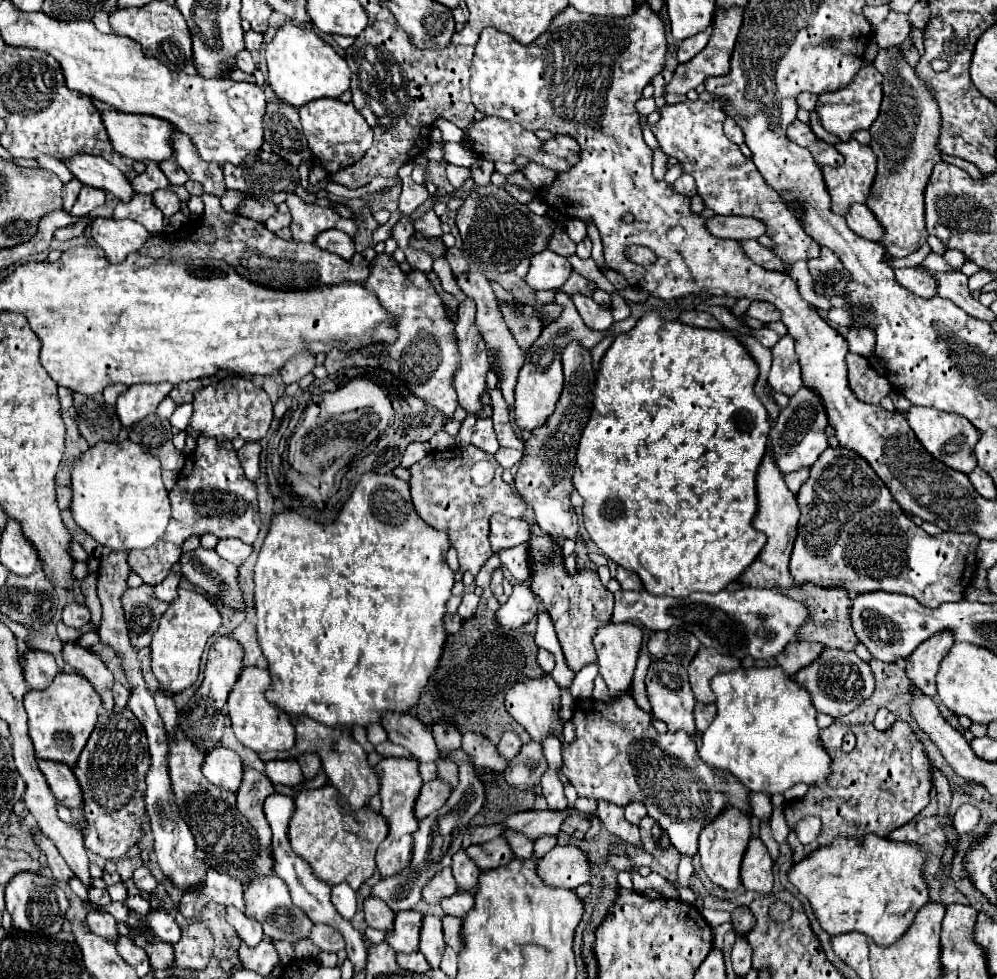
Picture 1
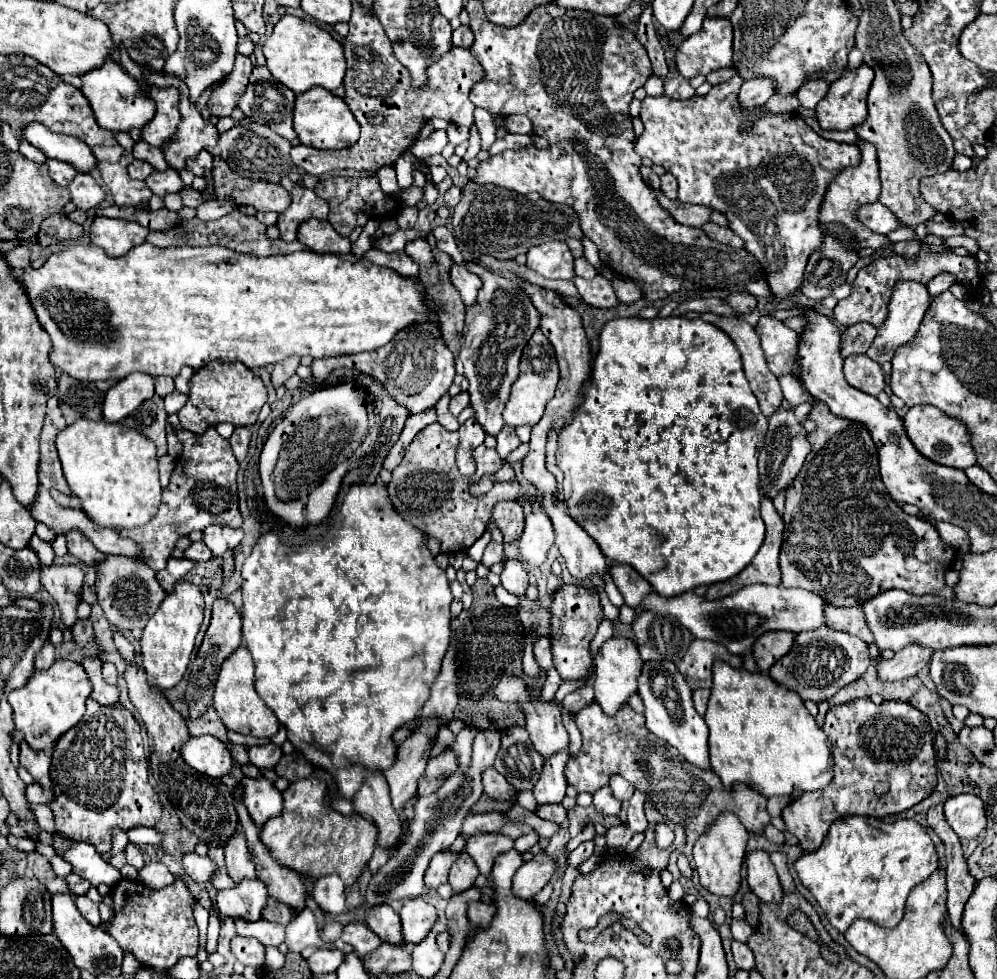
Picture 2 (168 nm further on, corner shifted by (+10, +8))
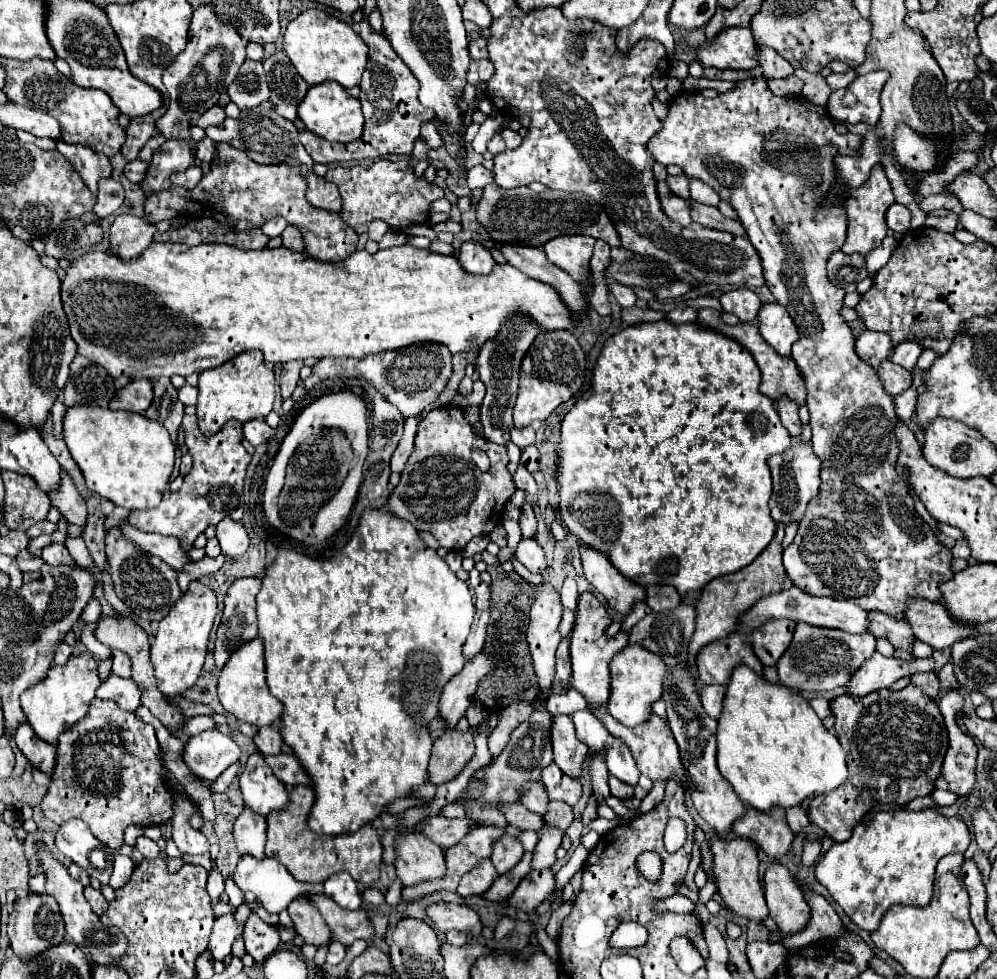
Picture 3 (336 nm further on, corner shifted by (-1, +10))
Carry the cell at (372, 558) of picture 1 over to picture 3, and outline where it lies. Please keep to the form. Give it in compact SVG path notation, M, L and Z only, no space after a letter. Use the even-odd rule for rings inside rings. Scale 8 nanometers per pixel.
M365 508L351 540L337 550L332 559L311 558L293 549L279 548L277 558L271 566L265 568L261 590L257 594L257 618L259 618L259 638L265 644L265 670L269 692L283 704L281 716L281 736L289 744L295 756L305 766L307 774L313 780L315 788L315 806L309 814L309 826L317 834L347 834L359 830L363 824L369 824L379 816L387 802L405 796L413 786L427 780L427 762L431 756L431 734L427 730L429 722L437 718L439 690L463 670L465 660L461 656L461 646L469 636L469 626L473 620L475 608L469 586L459 580L435 550L427 548L421 540L415 526L407 520L397 518L395 514L383 508Z

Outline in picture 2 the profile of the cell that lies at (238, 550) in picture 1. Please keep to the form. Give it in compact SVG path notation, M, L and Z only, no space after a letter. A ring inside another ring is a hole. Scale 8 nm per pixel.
M208 526L204 530L204 544L212 550L214 556L222 556L228 550L234 550L242 542L244 532L240 528L228 528L228 526Z

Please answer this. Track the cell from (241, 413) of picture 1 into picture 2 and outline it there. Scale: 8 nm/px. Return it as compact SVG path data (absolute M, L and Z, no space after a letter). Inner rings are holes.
M212 362L194 372L190 378L188 396L188 402L178 412L180 424L194 434L204 434L208 426L202 426L202 422L210 426L220 422L230 422L234 426L252 426L258 418L260 408L266 404L266 386L258 374L240 362Z

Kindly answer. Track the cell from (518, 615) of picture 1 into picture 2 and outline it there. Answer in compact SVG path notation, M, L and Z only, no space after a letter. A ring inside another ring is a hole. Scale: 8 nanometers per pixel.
M512 558L512 560L506 562L504 572L500 574L500 578L502 578L502 586L504 586L510 594L514 594L514 596L524 594L526 588L528 588L528 570L526 570L524 564L522 564L520 560L516 560L516 558Z

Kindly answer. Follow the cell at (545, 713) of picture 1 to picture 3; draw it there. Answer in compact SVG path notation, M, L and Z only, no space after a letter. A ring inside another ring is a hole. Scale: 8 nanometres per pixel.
M553 714L551 718L551 744L555 764L569 776L581 776L581 762L589 748L577 738L575 726L567 714Z

